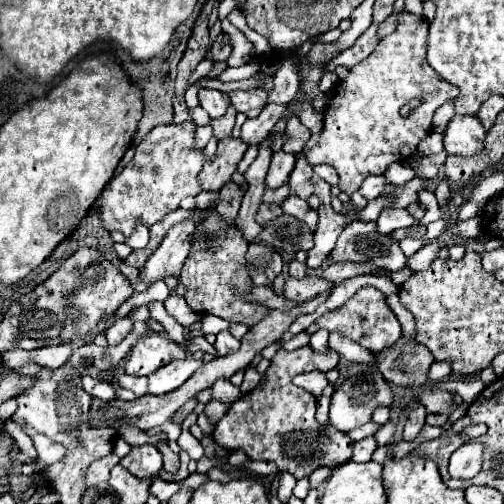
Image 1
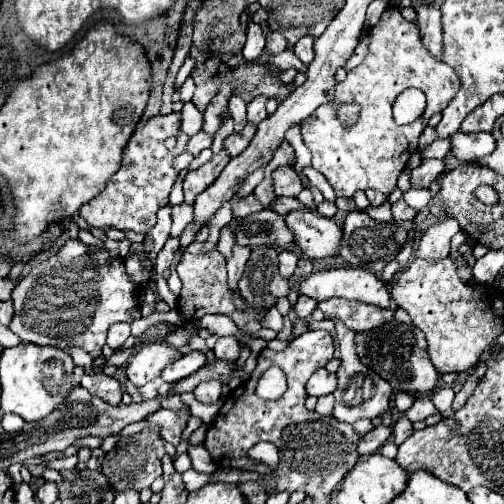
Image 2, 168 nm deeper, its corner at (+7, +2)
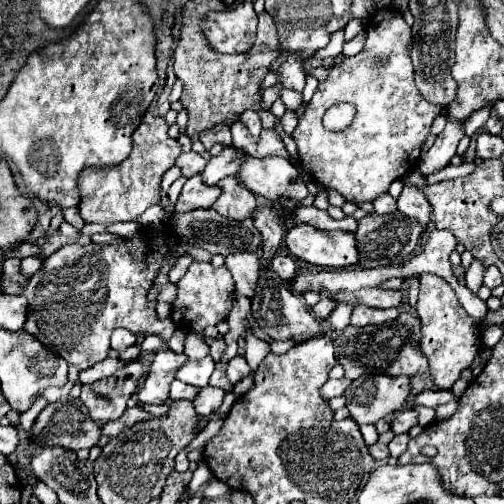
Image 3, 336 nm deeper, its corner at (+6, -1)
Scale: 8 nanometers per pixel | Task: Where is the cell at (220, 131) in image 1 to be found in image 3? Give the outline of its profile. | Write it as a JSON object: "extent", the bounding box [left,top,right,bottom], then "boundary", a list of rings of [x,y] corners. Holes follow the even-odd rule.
{"extent":[176,152,206,178],"boundary":[[[188,152],[188,154],[180,154],[176,160],[176,166],[182,170],[182,176],[192,178],[194,174],[200,174],[206,166],[206,160],[196,154],[196,152]]]}

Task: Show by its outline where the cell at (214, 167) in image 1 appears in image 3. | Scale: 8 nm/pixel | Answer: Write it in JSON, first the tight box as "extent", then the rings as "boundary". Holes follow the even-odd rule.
{"extent":[176,176,220,212],"boundary":[[[200,176],[186,180],[180,198],[176,202],[176,212],[190,212],[196,208],[210,208],[212,202],[220,196],[218,186],[206,186]]]}

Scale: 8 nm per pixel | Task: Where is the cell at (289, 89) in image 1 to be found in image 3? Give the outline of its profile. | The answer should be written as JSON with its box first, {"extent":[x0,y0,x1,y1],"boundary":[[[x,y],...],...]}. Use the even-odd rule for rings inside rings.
{"extent":[240,110,262,136],"boundary":[[[254,110],[242,112],[242,114],[240,114],[240,122],[244,122],[244,126],[250,130],[252,136],[260,136],[262,126],[260,126],[260,118],[258,118],[258,114],[256,114]]]}

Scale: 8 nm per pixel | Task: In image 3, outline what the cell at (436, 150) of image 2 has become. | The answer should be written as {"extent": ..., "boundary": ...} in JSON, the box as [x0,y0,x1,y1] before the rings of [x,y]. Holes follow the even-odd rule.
{"extent":[464,106,492,136],"boundary":[[[484,106],[482,110],[478,110],[478,114],[472,114],[472,116],[464,122],[464,126],[466,126],[466,136],[472,136],[474,132],[478,132],[478,128],[486,122],[486,118],[488,118],[488,114],[490,114],[490,108],[492,108],[492,106]]]}

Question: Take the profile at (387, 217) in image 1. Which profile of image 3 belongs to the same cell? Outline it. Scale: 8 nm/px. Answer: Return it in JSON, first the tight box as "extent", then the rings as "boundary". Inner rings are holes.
{"extent":[398,186,430,224],"boundary":[[[404,186],[400,198],[398,198],[398,210],[422,224],[428,224],[428,216],[430,216],[430,204],[424,198],[424,194],[420,190],[416,190],[414,186]]]}

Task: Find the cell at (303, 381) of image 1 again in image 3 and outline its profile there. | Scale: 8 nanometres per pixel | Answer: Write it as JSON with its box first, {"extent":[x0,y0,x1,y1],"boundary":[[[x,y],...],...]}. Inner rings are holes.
{"extent":[322,378,350,398],"boundary":[[[340,378],[340,380],[328,380],[322,388],[322,396],[324,398],[334,398],[334,396],[342,396],[346,392],[346,388],[350,386],[350,380]]]}

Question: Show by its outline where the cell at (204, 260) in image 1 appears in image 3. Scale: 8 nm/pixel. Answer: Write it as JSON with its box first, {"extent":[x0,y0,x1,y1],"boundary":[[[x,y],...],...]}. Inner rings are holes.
{"extent":[172,262,234,332],"boundary":[[[192,262],[186,276],[178,280],[178,296],[172,302],[172,322],[178,330],[202,332],[208,326],[216,326],[220,320],[226,320],[232,308],[232,294],[234,294],[234,280],[226,266],[214,268],[210,262]]]}

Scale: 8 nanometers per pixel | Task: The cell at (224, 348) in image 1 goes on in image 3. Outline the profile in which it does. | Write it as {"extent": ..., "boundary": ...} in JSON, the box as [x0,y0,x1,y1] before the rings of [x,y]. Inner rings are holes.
{"extent":[228,356,250,384],"boundary":[[[236,356],[228,362],[228,378],[232,384],[238,384],[242,378],[246,378],[250,374],[250,366],[246,362],[244,356]]]}

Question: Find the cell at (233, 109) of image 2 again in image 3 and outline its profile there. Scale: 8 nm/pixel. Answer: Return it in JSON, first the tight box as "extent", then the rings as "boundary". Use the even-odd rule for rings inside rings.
{"extent":[232,122,256,154],"boundary":[[[234,122],[234,126],[232,126],[232,138],[234,138],[234,146],[246,150],[248,154],[254,154],[254,150],[256,150],[254,142],[256,140],[250,138],[250,132],[246,130],[246,126],[242,122]]]}

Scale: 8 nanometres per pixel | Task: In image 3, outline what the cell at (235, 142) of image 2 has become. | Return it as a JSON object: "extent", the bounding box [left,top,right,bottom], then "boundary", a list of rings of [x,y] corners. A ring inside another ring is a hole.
{"extent":[202,148,238,186],"boundary":[[[222,148],[218,156],[212,156],[202,172],[202,182],[216,186],[224,176],[234,176],[238,172],[238,152],[232,148]]]}

